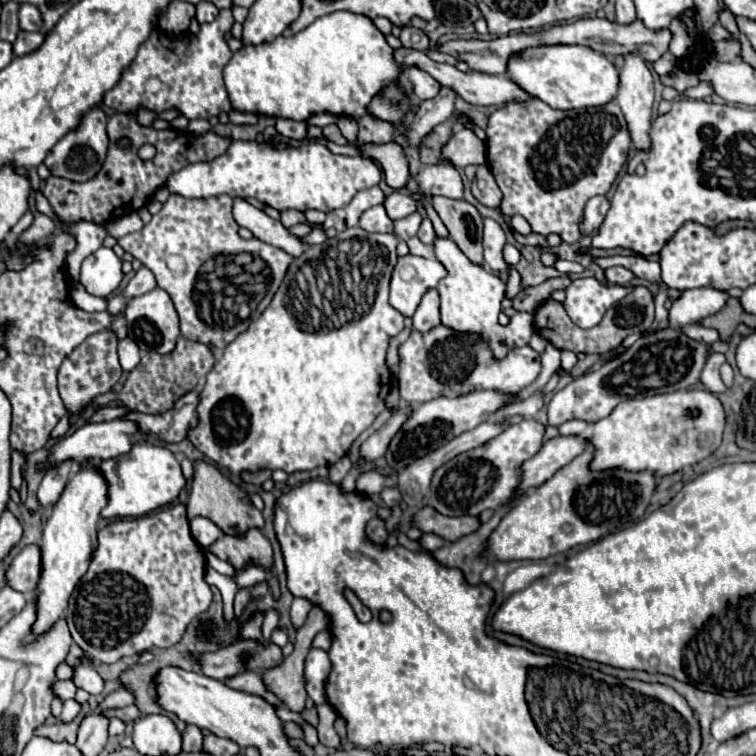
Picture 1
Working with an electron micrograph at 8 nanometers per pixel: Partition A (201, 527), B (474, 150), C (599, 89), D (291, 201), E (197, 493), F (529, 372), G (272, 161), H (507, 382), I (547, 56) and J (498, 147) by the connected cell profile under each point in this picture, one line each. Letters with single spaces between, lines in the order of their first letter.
A
B
C I
D G
E
F H
J

